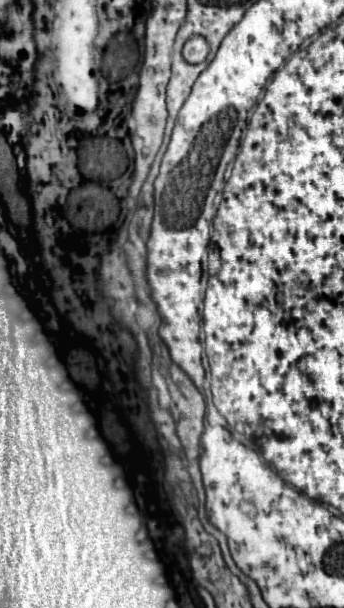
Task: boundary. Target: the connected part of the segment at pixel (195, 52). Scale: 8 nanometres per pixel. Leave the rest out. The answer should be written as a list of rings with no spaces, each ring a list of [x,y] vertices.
[[[192,37],[186,41],[182,55],[188,63],[202,63],[208,57],[208,51],[210,51],[210,45],[204,37]]]

